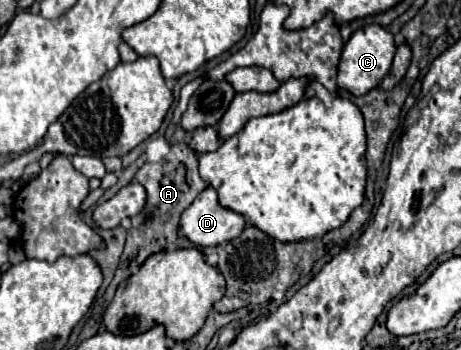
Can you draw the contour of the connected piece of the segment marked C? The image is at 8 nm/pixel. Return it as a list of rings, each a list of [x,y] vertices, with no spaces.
[[[368,24],[360,30],[356,30],[350,40],[344,44],[342,56],[340,56],[340,64],[338,64],[338,88],[344,88],[348,92],[352,92],[354,96],[364,96],[370,90],[374,90],[382,78],[388,74],[390,66],[392,66],[392,58],[394,58],[396,46],[394,46],[394,38],[392,34],[378,26],[378,24]]]

